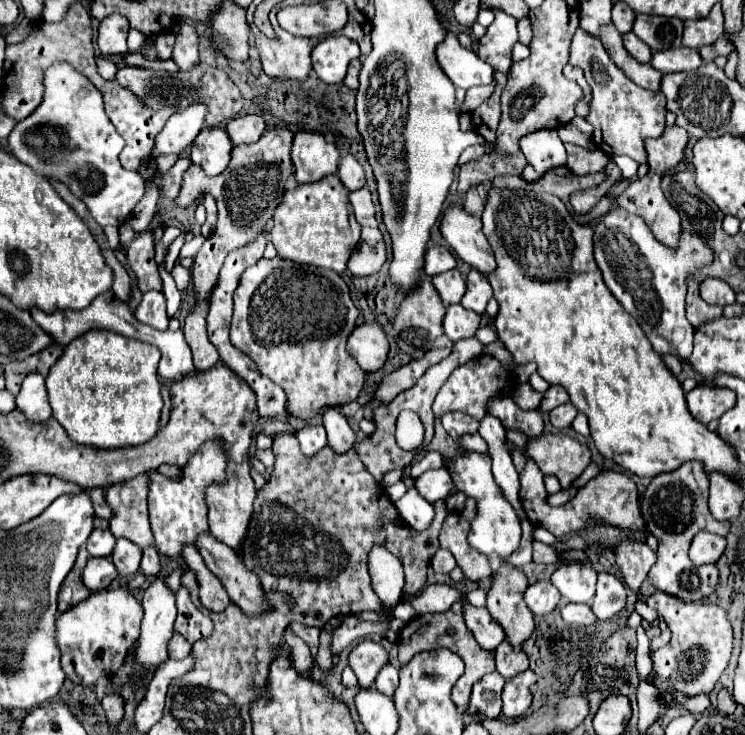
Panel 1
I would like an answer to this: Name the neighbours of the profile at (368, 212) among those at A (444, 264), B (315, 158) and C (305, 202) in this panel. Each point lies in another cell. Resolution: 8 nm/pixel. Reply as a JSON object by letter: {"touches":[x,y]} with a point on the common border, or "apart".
{"A":"apart","B":"apart","C":{"touches":[352,210]}}

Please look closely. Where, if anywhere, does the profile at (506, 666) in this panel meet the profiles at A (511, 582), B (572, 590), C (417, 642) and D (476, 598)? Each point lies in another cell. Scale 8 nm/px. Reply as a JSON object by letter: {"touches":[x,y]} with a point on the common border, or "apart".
{"A":{"touches":[512,644]},"B":"apart","C":{"touches":[494,660]},"D":"apart"}

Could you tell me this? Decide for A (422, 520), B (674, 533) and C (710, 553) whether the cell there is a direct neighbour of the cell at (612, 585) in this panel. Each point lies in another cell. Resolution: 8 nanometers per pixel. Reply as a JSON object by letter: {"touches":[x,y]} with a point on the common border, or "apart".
{"A":"apart","B":"apart","C":"apart"}

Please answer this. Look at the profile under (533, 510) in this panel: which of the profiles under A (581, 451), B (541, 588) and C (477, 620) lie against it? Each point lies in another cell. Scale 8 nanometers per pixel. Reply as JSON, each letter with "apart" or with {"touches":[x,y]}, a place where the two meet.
{"A":{"touches":[536,465]},"B":"apart","C":"apart"}

